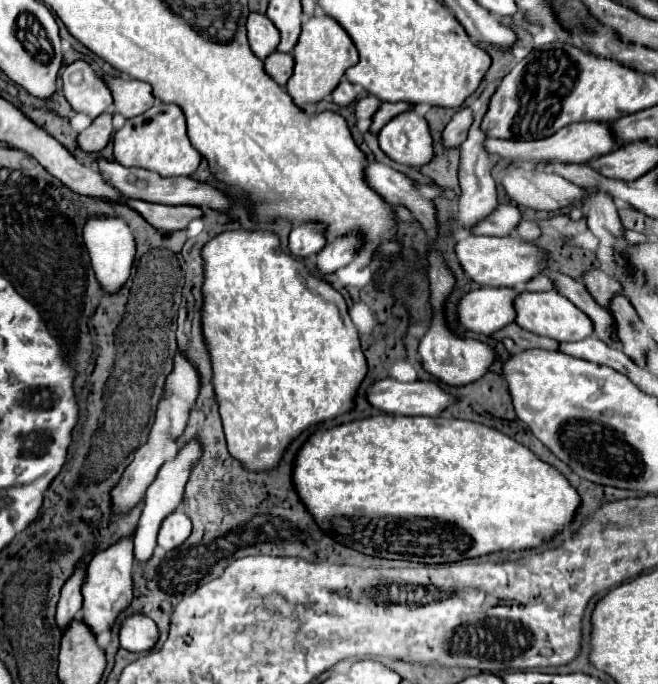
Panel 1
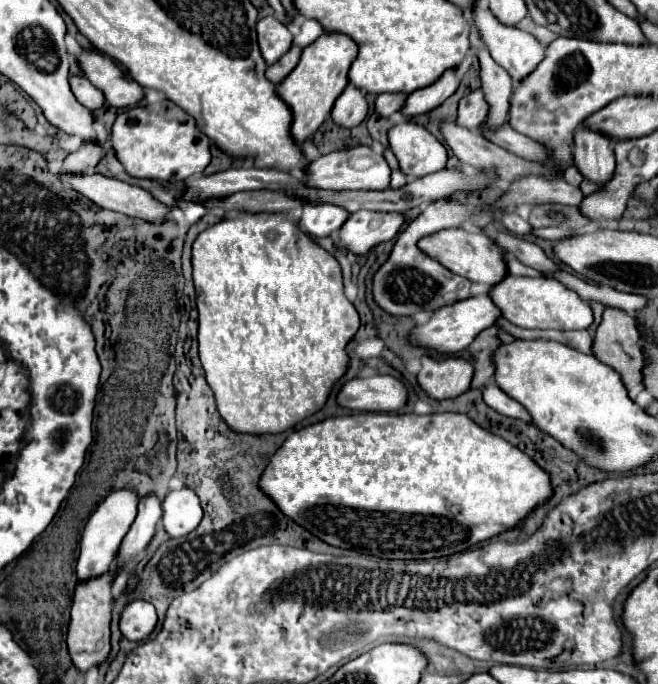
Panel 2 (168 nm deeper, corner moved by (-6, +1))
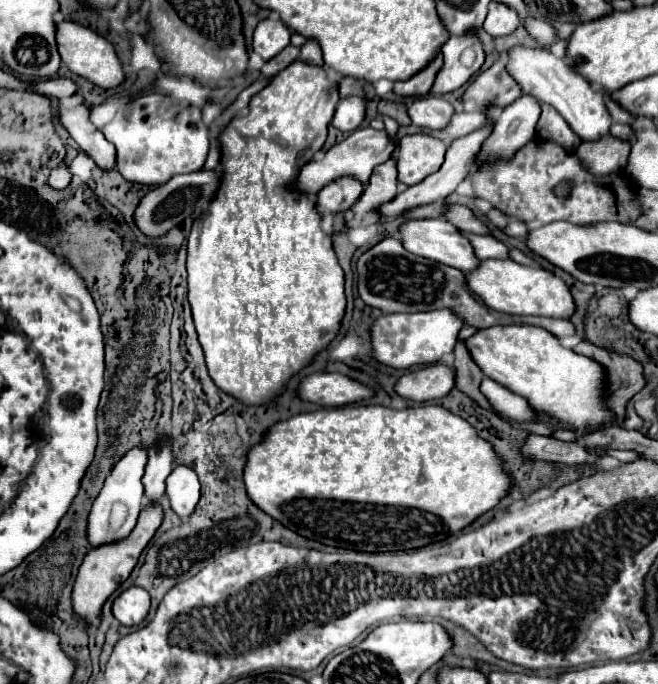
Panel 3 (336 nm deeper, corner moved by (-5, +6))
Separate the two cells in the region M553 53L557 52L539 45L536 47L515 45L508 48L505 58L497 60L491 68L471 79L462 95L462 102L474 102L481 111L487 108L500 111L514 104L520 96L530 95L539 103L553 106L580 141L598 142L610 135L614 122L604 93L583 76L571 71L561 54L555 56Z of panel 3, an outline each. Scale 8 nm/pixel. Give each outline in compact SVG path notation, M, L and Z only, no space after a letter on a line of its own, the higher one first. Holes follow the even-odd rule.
M515 45L508 48L505 55L507 73L513 77L522 91L522 95L530 95L539 103L546 103L564 118L576 137L583 142L598 142L610 135L614 124L606 104L604 93L591 85L583 76L571 71L564 57L555 56L555 50L542 48L537 45Z
M501 58L491 66L491 68L476 74L467 84L464 94L462 95L462 102L474 102L481 111L487 108L494 108L496 111L503 110L503 108L514 104L519 97L522 96L519 84L513 80L513 77L507 73L506 59Z

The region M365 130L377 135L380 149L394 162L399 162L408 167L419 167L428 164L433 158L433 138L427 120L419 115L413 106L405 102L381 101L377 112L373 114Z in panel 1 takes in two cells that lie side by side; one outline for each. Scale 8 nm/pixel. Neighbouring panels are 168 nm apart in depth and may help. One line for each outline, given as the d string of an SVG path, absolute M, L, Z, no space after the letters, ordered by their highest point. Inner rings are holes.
M381 101L380 107L378 107L377 112L373 114L371 121L368 122L368 126L366 126L365 130L370 132L370 134L378 135L385 124L394 119L394 116L397 116L398 113L406 112L406 110L413 108L413 106L405 104L405 102L393 103Z
M414 108L387 122L377 140L388 157L408 167L417 168L433 158L433 138L427 120Z

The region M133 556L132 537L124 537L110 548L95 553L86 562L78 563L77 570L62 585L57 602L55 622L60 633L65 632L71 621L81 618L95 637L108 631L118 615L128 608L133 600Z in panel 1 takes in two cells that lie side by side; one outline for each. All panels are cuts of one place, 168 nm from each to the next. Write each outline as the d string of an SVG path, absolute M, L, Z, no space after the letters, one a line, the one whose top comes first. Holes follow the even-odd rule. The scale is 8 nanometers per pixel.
M124 537L110 548L95 553L86 560L86 574L81 586L83 603L80 618L95 637L108 631L118 615L128 608L133 600L133 556L132 537Z
M86 562L78 563L77 570L62 585L55 612L55 622L60 633L65 632L71 621L80 618L83 603L81 586L85 579L86 565Z

